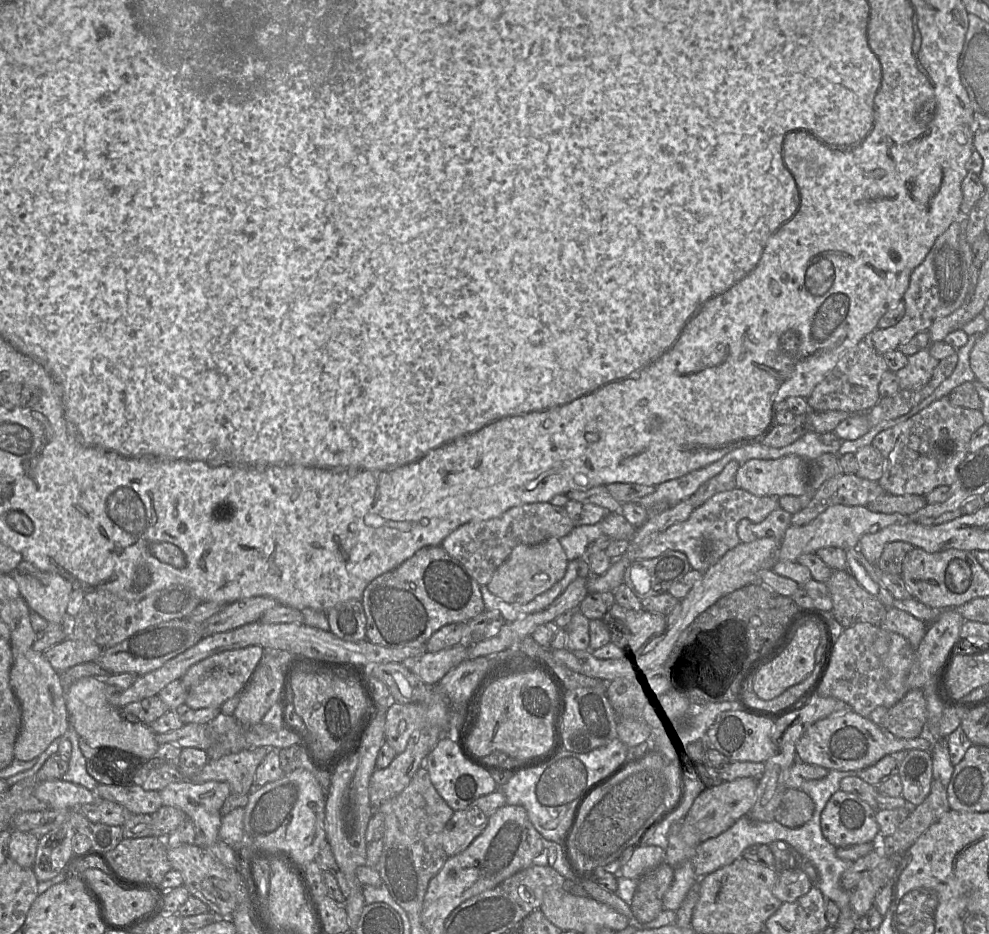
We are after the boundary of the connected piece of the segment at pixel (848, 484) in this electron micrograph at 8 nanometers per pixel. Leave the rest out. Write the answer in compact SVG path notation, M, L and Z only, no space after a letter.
M841 473L825 481L806 508L791 517L791 525L803 526L833 505L866 506L886 494L877 481Z

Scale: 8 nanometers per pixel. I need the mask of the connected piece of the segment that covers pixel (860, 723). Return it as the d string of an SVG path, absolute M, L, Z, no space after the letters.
M854 711L835 713L818 720L811 725L796 743L798 760L822 766L828 770L862 770L884 756L912 749L928 750L931 752L933 740L928 735L920 735L914 739L895 738L885 733L869 718L863 717Z

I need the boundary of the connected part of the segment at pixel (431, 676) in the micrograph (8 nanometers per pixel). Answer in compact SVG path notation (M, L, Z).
M461 644L438 652L409 657L402 664L423 682L436 686L451 669L468 659L468 647Z

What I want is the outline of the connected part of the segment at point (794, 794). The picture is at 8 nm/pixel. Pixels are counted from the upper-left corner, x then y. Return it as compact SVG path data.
M787 788L775 812L775 820L788 828L798 828L813 816L815 804L801 789Z

